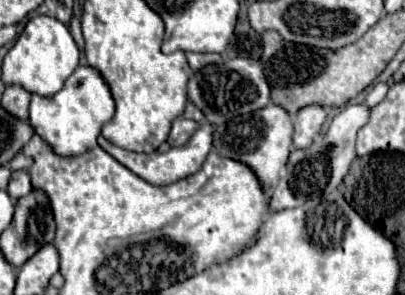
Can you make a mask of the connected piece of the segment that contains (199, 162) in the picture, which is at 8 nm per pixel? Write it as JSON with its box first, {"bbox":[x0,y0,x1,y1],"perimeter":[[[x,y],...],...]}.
{"bbox":[99,124,213,184],"perimeter":[[[201,124],[201,126],[193,132],[193,136],[191,136],[191,140],[189,140],[187,144],[183,144],[183,146],[179,146],[179,148],[171,148],[169,152],[163,152],[163,154],[159,154],[159,152],[151,152],[151,154],[129,152],[129,150],[123,150],[123,148],[111,144],[111,142],[109,142],[107,138],[103,138],[103,136],[99,136],[99,146],[101,146],[105,152],[109,152],[117,162],[121,162],[125,168],[129,168],[129,170],[135,172],[137,176],[145,178],[147,182],[153,182],[153,184],[165,184],[167,180],[169,180],[169,182],[177,182],[177,180],[181,180],[181,178],[187,178],[189,174],[195,174],[195,172],[203,166],[203,162],[205,162],[209,150],[211,150],[211,146],[213,146],[213,126],[211,126],[211,124]]]}

